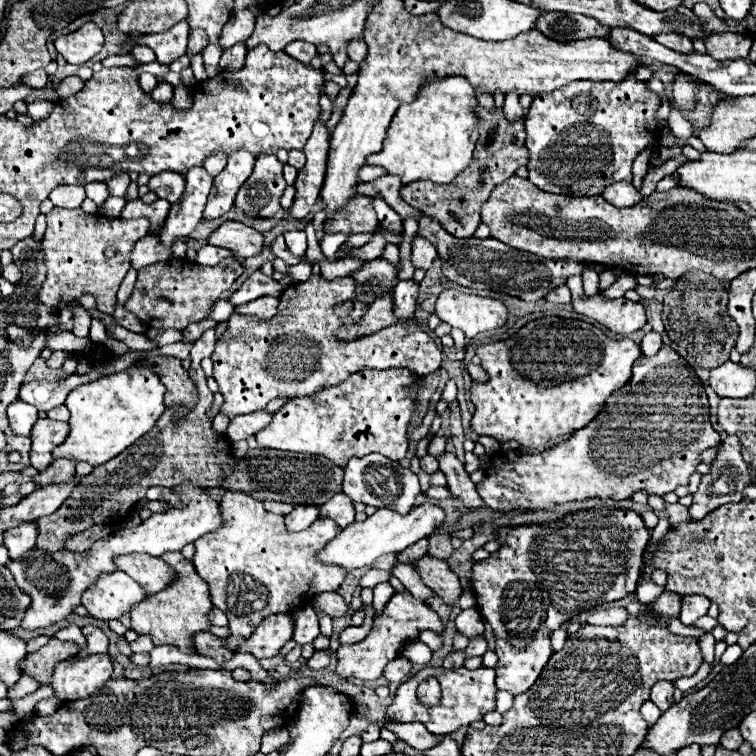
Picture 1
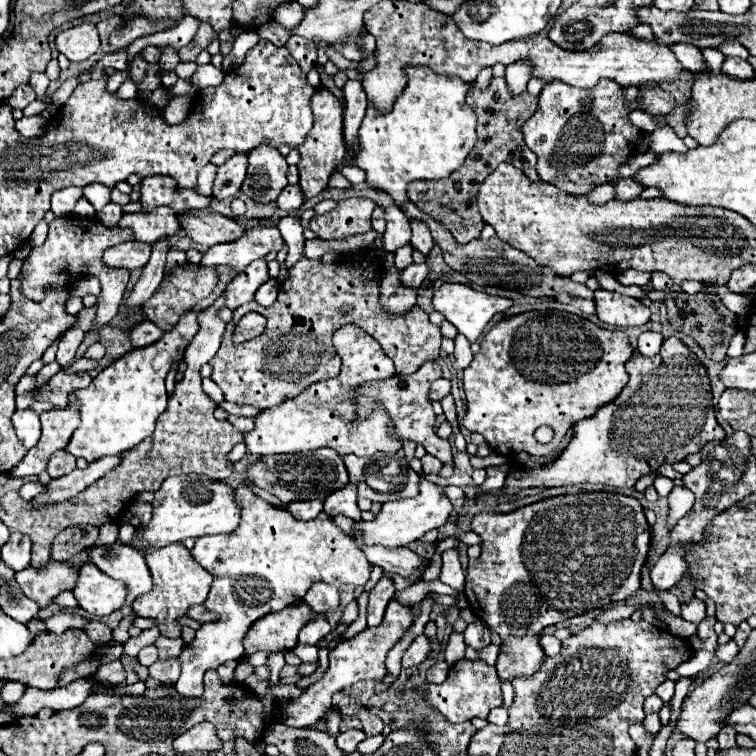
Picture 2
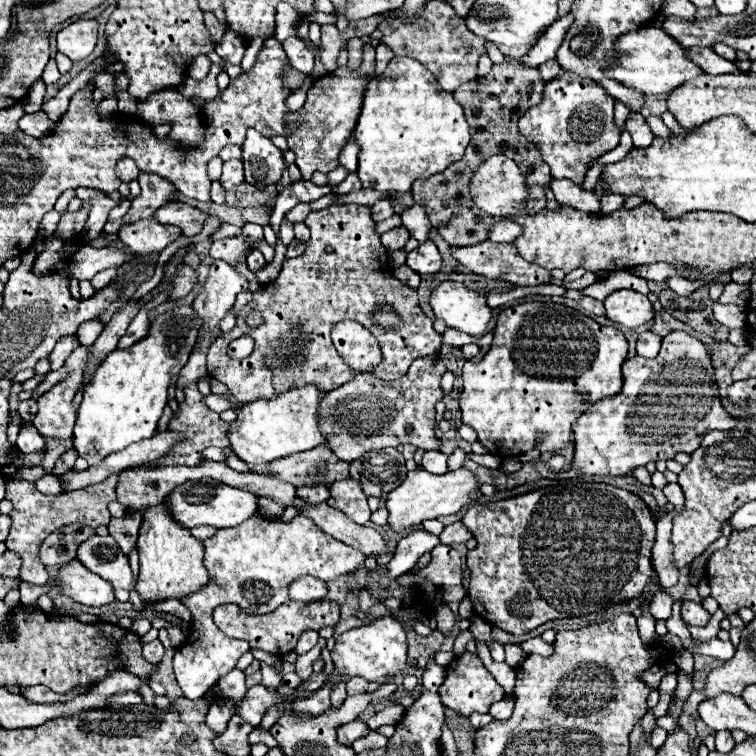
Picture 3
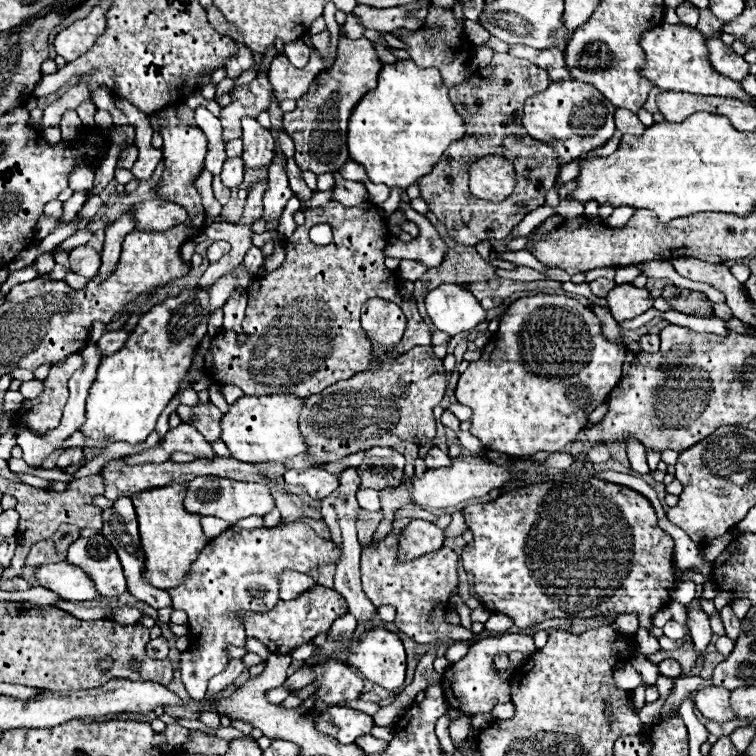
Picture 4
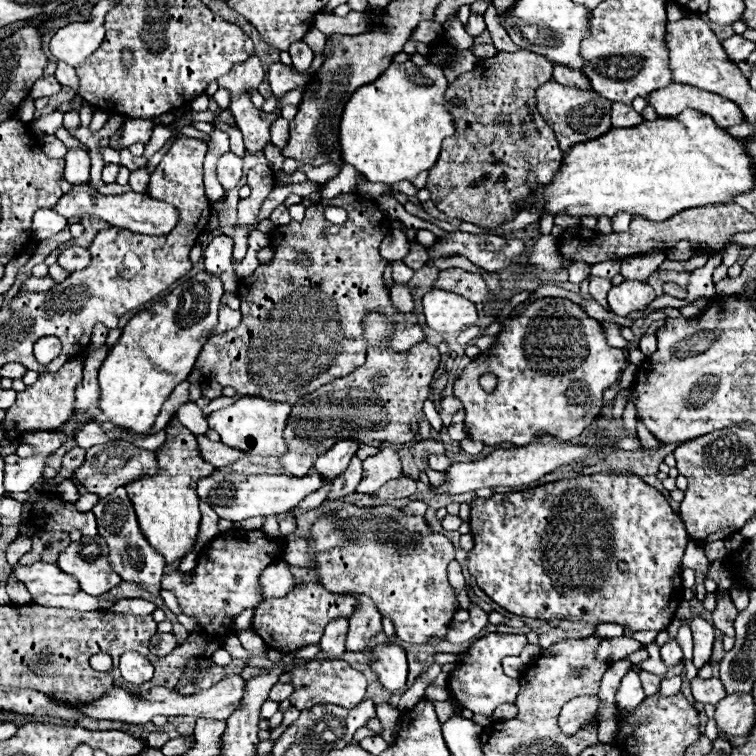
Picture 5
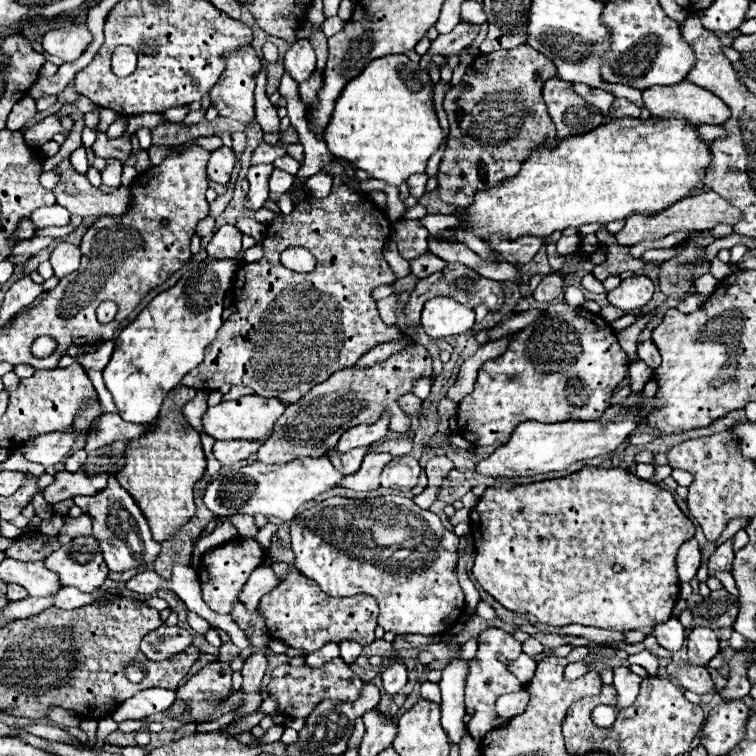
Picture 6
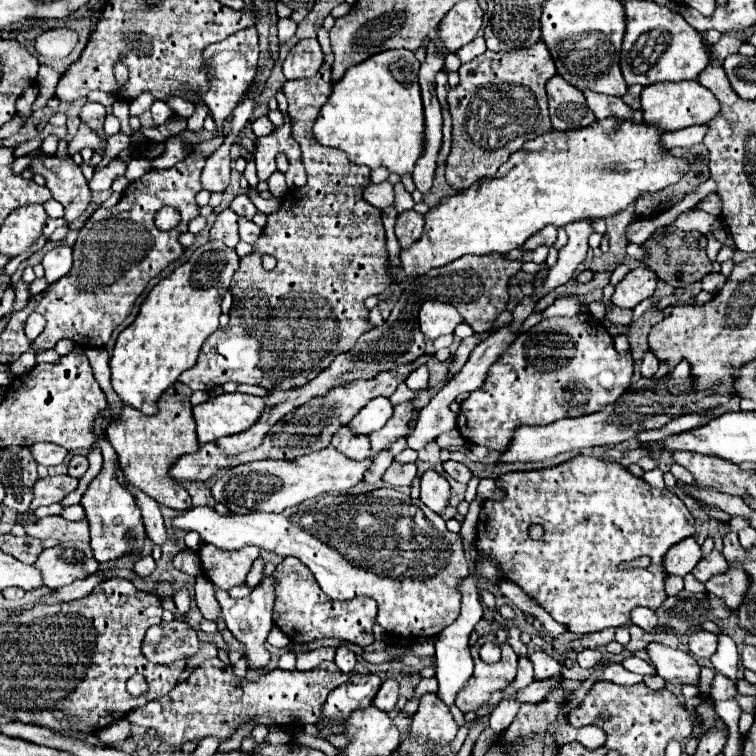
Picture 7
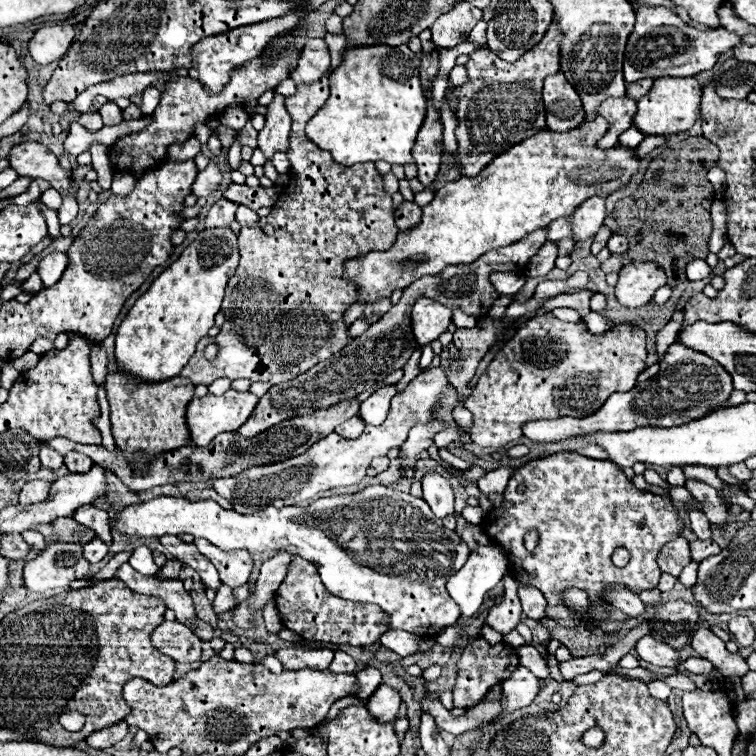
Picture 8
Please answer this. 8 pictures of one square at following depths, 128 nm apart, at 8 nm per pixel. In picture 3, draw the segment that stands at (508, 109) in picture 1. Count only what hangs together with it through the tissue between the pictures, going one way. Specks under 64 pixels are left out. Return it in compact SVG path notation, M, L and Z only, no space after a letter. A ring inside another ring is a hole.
M572 12L564 14L562 18L558 18L558 20L544 32L544 38L540 38L540 42L538 42L534 48L530 48L530 52L528 52L526 56L520 58L520 62L524 62L526 66L536 68L538 64L542 64L542 62L546 62L546 60L556 58L556 52L558 52L558 48L560 48L560 42L564 40L566 30L568 30L572 24L574 24Z

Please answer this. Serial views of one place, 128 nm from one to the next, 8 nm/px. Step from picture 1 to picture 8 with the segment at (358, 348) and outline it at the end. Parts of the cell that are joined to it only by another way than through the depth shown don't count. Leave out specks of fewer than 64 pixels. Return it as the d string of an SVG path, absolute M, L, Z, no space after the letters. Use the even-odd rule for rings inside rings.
M328 74L320 82L296 88L296 94L286 98L286 110L292 118L286 150L290 160L290 184L282 190L278 202L272 206L272 212L266 218L260 218L256 226L242 226L238 232L240 264L226 286L226 296L222 302L224 324L220 334L216 338L202 338L198 342L196 354L180 372L180 376L190 378L194 384L212 384L216 378L248 378L252 382L270 384L286 382L288 378L296 378L300 372L310 370L318 362L330 358L336 350L342 350L348 344L348 328L342 322L348 306L342 304L352 304L356 300L356 288L342 282L344 262L370 250L390 248L398 234L392 196L384 190L382 176L378 174L374 162L366 162L364 166L340 166L330 154L324 154L324 150L304 138L304 126L308 118L312 118L312 114L316 114L316 110L328 100ZM210 342L220 346L220 352L214 360L204 358L204 348Z

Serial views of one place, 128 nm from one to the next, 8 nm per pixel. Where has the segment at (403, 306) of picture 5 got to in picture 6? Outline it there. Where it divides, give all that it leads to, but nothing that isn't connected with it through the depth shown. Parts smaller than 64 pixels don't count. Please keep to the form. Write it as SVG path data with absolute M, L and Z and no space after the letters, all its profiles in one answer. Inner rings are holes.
M396 294L388 296L388 298L382 298L380 302L376 302L378 306L378 312L380 312L380 318L384 324L396 324Z

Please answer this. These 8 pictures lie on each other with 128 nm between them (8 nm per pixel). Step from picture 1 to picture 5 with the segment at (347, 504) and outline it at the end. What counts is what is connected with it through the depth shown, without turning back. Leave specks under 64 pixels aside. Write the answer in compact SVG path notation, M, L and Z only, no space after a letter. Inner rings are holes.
M352 456L348 468L340 476L334 478L328 500L340 500L340 498L352 494L360 482L360 478L362 478L362 460L358 456ZM354 596L360 600L360 606L356 610L356 614L350 618L350 628L348 628L348 636L346 636L346 652L362 652L370 638L378 632L382 632L382 624L380 624L380 614L374 606L374 602L366 596Z

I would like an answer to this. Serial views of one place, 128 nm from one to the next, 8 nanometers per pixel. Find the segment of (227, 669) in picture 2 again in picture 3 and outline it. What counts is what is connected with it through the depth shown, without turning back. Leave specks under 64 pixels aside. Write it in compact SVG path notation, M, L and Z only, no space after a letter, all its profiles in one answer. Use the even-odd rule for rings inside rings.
M234 668L234 670L228 672L224 678L220 678L218 684L220 684L224 696L230 698L236 706L240 706L240 702L242 702L244 696L246 696L246 690L248 690L248 688L244 686L244 672L240 672L240 670Z

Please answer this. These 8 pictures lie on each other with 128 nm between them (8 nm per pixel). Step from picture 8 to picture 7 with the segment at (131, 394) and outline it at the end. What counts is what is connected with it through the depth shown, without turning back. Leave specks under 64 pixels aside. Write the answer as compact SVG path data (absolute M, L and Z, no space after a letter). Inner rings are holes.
M182 382L172 384L158 398L158 412L154 416L144 416L142 412L122 402L118 420L106 428L106 436L118 454L124 478L132 486L140 488L150 498L154 498L158 504L164 504L174 510L186 510L188 506L192 506L190 494L176 480L166 476L172 468L172 462L176 462L180 454L194 454L200 448L196 440L196 424L192 418L190 394L192 390L188 390L188 386L184 386Z

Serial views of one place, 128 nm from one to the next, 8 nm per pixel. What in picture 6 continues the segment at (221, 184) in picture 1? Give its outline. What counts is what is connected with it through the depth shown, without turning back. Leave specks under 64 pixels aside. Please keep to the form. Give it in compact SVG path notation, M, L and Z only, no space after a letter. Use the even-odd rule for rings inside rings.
M222 146L222 148L214 150L210 154L210 160L208 160L208 166L206 166L208 178L216 184L226 184L232 176L234 164L236 164L236 158L234 158L232 148Z

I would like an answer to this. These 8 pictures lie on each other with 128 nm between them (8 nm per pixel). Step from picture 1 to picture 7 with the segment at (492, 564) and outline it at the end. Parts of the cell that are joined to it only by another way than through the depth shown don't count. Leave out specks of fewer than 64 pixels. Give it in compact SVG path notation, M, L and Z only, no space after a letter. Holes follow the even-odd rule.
M574 456L572 460L564 462L564 464L558 464L558 466L552 466L552 468L542 468L542 470L528 470L528 472L510 472L510 474L504 474L496 480L496 484L500 488L504 488L506 496L502 500L484 500L482 504L482 510L480 510L480 518L478 518L478 524L476 524L476 536L478 536L478 556L484 556L484 558L492 558L502 574L504 574L504 580L510 580L514 584L518 584L528 596L532 596L558 624L566 626L568 632L574 632L574 634L590 634L590 632L600 632L604 628L620 628L624 626L624 622L630 622L628 618L628 612L636 606L648 606L652 610L656 610L664 598L666 598L666 592L664 592L664 580L666 580L666 570L662 566L662 558L664 554L668 552L670 546L674 546L676 542L688 538L694 534L694 518L692 514L688 512L688 508L684 506L684 502L672 494L670 490L662 488L652 488L650 484L646 484L642 478L636 478L632 476L622 464L616 464L616 462L604 462L604 460L598 460L598 458L592 458L592 456ZM532 524L542 524L544 526L544 536L542 540L538 542L532 542L530 536L528 536L528 528ZM640 556L650 556L652 564L646 566L644 570L640 568L626 568L624 564L640 558Z

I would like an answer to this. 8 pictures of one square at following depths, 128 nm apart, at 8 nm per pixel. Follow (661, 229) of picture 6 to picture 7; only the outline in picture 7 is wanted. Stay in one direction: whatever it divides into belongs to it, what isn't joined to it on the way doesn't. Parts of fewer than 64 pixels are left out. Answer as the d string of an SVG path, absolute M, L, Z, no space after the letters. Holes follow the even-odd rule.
M712 192L712 194L708 194L704 200L700 200L696 208L706 210L706 212L710 212L710 214L714 214L714 216L720 216L720 212L722 212L722 202L720 202L720 196L718 196L716 192Z

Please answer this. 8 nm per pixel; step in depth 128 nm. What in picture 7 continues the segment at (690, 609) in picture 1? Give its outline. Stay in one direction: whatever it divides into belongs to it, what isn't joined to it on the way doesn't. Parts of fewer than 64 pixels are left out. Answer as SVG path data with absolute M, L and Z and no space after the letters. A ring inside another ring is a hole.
M698 630L688 640L690 652L694 652L698 658L710 658L716 652L716 644L718 644L718 636L708 630Z

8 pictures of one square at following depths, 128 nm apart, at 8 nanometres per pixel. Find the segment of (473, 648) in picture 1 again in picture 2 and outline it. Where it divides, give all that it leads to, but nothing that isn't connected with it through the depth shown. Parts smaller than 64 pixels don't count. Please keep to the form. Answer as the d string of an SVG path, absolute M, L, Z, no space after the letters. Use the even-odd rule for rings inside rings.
M476 620L472 624L468 624L468 628L464 630L464 638L466 638L466 644L476 648L476 650L482 650L484 646L490 644L490 630L484 622Z

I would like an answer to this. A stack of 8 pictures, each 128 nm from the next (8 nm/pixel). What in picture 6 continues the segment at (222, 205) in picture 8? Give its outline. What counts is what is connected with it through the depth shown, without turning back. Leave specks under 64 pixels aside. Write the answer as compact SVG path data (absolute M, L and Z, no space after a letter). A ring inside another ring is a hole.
M224 224L214 232L206 250L216 258L236 258L242 250L242 234L234 224Z

